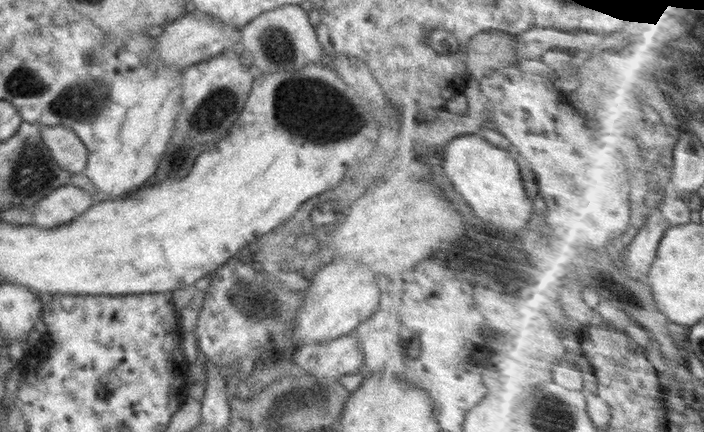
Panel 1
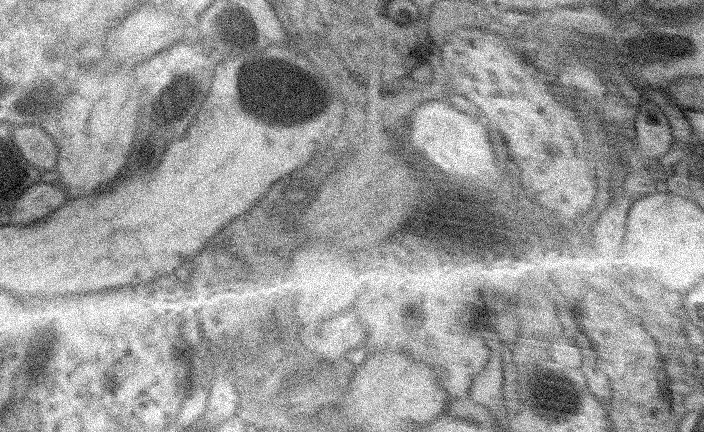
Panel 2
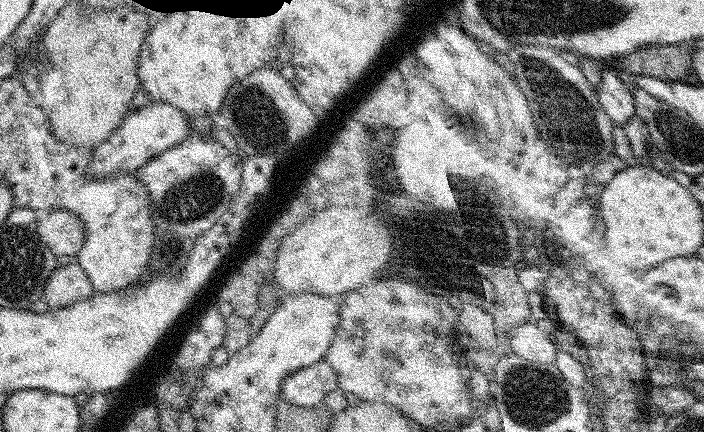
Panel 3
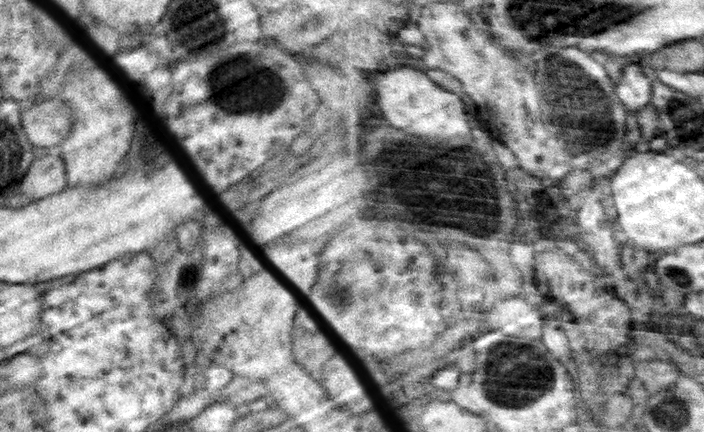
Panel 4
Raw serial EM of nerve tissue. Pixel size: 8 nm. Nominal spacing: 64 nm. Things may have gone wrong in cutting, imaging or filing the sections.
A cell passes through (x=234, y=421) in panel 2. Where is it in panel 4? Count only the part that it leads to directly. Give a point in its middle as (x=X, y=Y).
(x=217, y=420)

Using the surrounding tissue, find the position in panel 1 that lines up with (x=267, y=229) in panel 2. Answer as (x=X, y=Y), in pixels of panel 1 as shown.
(x=291, y=249)

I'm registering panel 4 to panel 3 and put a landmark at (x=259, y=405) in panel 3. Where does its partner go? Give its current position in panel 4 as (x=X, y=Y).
(x=274, y=331)

